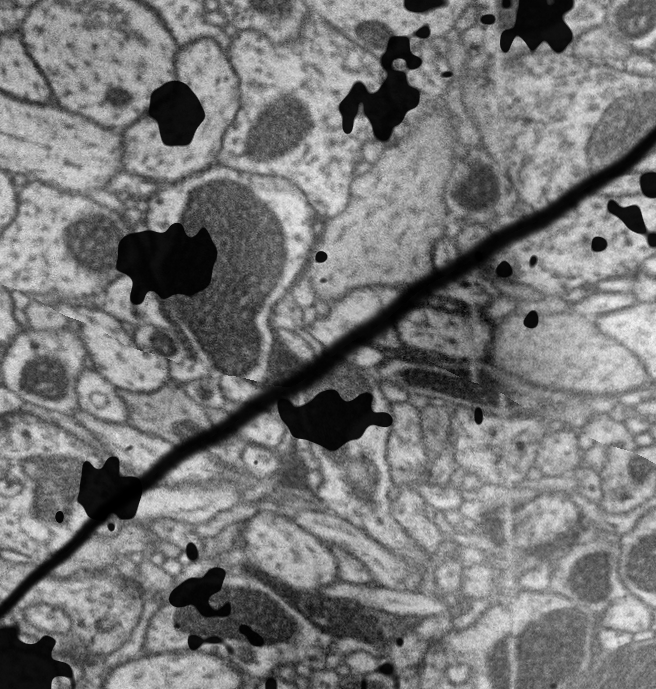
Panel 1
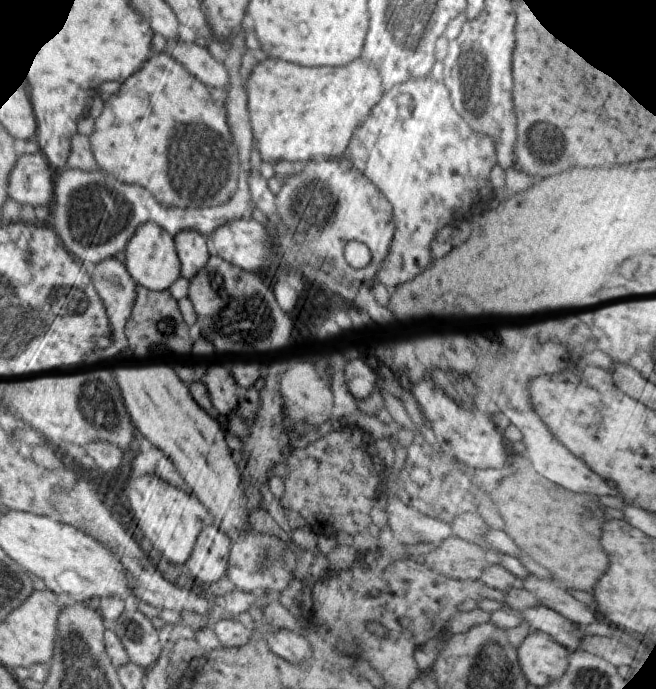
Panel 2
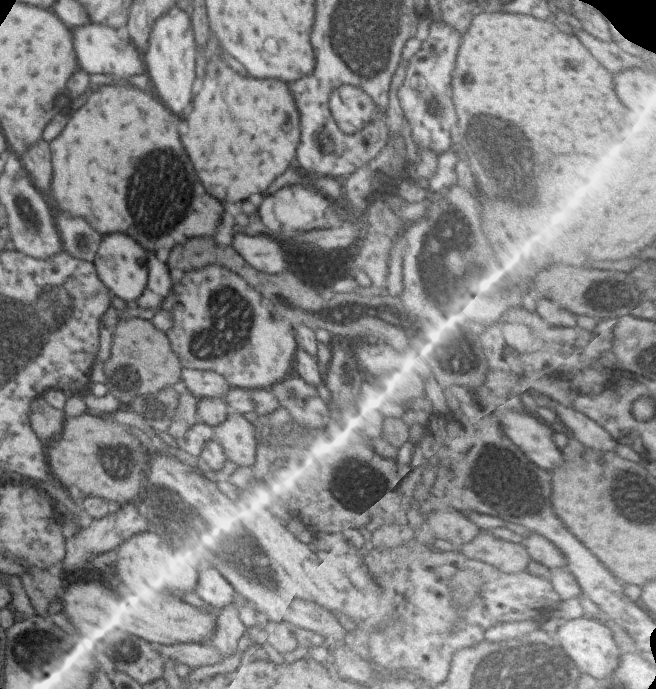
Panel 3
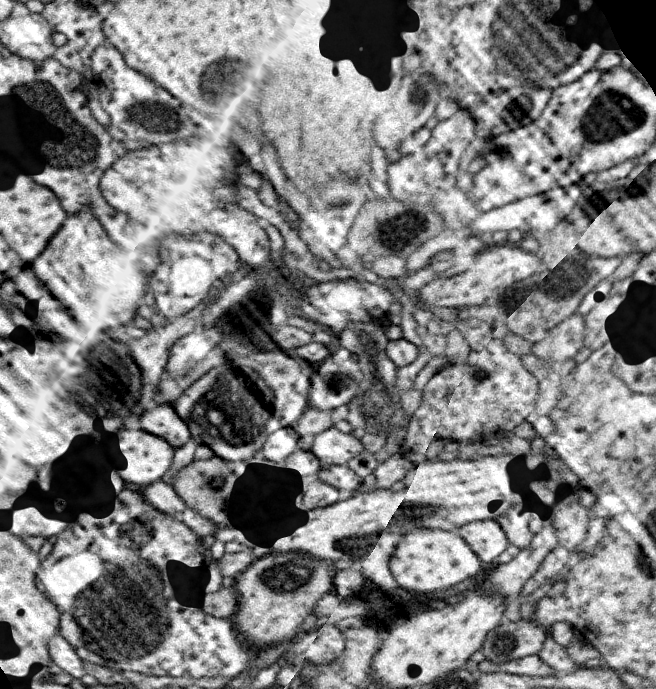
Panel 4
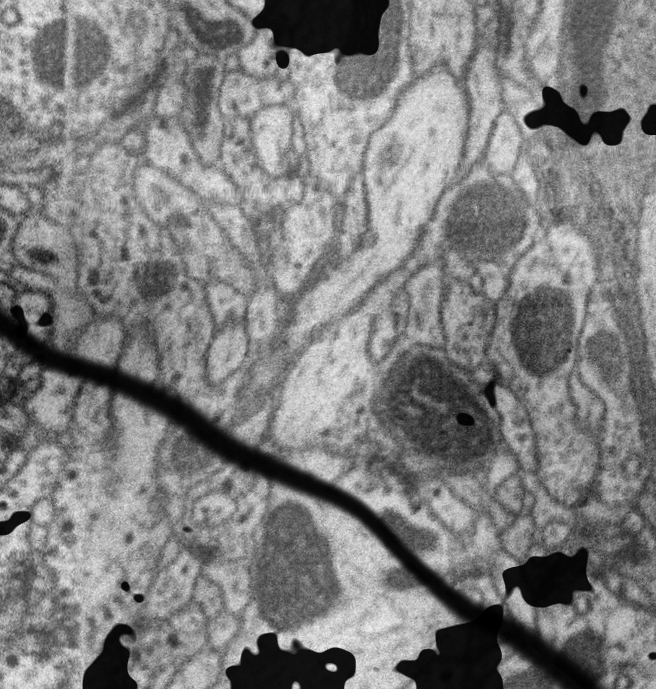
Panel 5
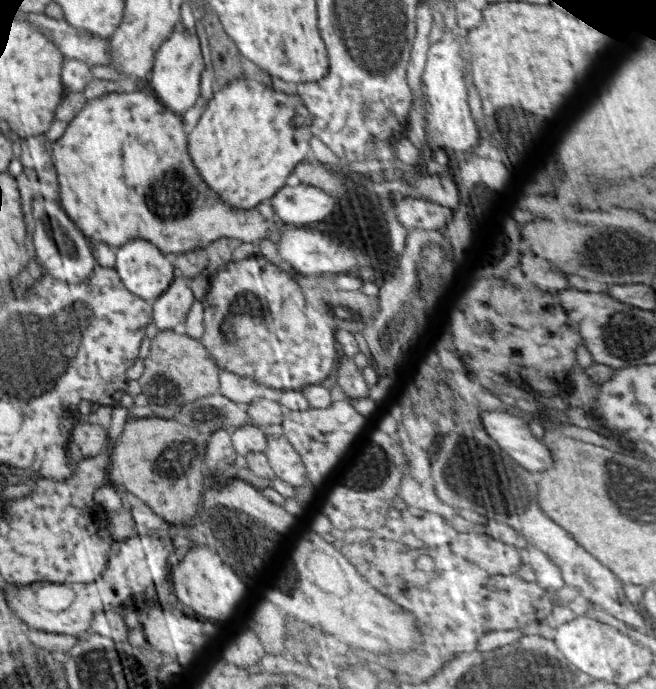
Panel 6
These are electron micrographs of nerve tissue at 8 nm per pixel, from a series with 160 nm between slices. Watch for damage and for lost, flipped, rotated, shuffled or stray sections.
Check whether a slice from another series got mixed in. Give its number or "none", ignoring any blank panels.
5

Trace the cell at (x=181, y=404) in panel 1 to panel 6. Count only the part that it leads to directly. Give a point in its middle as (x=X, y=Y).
(x=177, y=368)

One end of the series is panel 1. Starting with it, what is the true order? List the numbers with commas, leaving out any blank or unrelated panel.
1, 2, 4, 3, 6

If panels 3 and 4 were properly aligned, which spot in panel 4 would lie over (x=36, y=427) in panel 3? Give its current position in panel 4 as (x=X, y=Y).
(x=232, y=616)

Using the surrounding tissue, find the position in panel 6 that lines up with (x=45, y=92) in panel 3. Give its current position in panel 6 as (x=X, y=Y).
(x=50, y=97)

